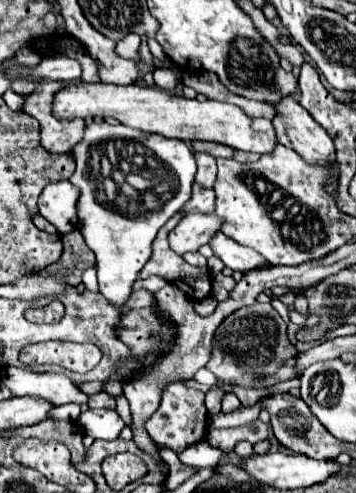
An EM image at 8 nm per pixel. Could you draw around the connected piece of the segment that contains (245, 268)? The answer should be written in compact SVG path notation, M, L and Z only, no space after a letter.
M217 232L211 240L209 246L213 250L213 254L223 260L225 266L229 266L231 270L237 272L249 272L253 268L263 268L267 264L265 258L261 258L261 254L257 254L255 250L249 250L237 242L233 242L231 238L227 238L225 234Z

